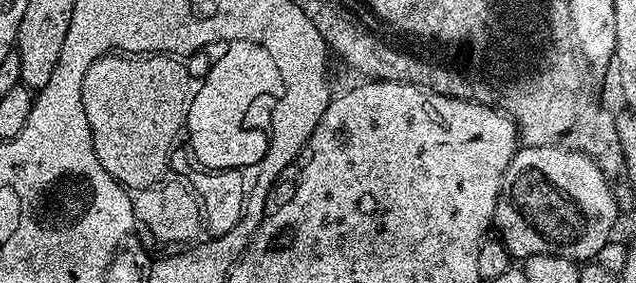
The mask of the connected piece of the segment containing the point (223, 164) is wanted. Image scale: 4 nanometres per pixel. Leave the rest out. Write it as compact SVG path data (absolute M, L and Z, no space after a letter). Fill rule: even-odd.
M251 44L224 45L225 53L213 64L213 69L205 76L205 81L196 85L191 102L191 110L185 119L184 131L189 132L189 148L205 170L238 169L260 165L267 154L269 145L269 127L274 123L279 112L279 100L273 97L273 92L283 94L287 90L287 76L279 70L274 70L269 56L251 46Z

